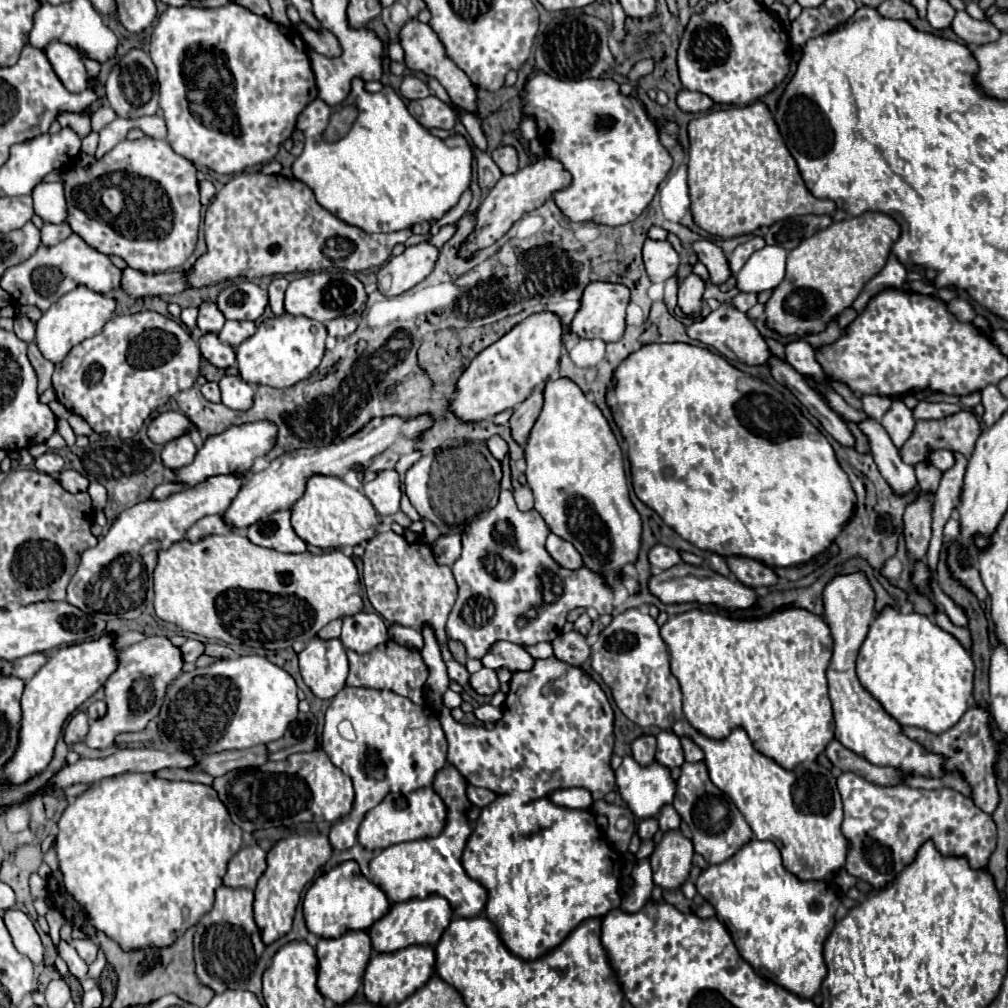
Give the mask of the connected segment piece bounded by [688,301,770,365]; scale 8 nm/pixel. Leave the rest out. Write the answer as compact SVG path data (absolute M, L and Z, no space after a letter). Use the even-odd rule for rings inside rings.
M720 303L718 309L710 311L704 319L694 321L688 327L688 335L692 339L702 341L704 345L714 347L716 351L720 351L724 357L732 359L732 361L742 361L746 365L766 365L770 349L764 341L764 337L760 335L760 331L754 327L754 323L746 317L746 313L738 311L732 303Z

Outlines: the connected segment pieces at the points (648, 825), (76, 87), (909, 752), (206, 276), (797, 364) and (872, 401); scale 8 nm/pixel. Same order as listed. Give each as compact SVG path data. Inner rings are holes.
M646 817L646 819L638 821L638 835L640 835L640 839L652 839L656 831L658 831L658 821L654 817Z
M52 41L46 47L46 57L52 63L58 79L70 93L80 93L88 87L88 73L82 55L74 47L62 41Z
M858 571L858 573L848 573L848 575L836 575L826 587L824 587L824 617L826 623L830 625L832 631L832 639L834 639L834 653L826 671L828 677L828 687L830 687L830 701L832 701L832 709L834 709L834 721L836 721L836 739L850 751L854 751L856 755L864 757L866 761L878 765L878 767L894 767L900 769L902 773L908 775L918 775L918 777L932 777L932 779L942 779L948 773L958 773L958 771L948 771L946 769L946 757L940 753L934 753L930 749L926 749L924 745L920 745L918 741L912 741L910 737L906 737L906 733L902 731L900 723L890 717L884 707L862 687L858 675L856 675L856 655L858 649L862 645L862 641L866 639L868 627L874 619L874 589L866 577L866 573Z
M242 173L232 177L212 199L204 219L206 231L206 253L196 259L188 271L168 271L146 275L134 269L122 271L122 287L130 297L146 295L176 295L190 287L218 285L228 279L246 277L248 281L264 275L286 275L286 273L318 273L324 269L348 269L352 273L376 269L386 263L396 243L404 243L412 231L394 231L394 233L366 233L356 225L348 225L330 211L326 211L314 197L314 191L298 181L286 179L282 175L264 175L264 173Z
M796 339L796 341L790 341L786 345L786 361L796 369L800 371L802 375L812 375L814 379L818 381L824 381L826 375L822 373L822 367L816 363L816 357L814 357L814 349L802 341L802 339Z
M866 395L864 399L862 399L862 405L864 405L864 411L870 415L870 417L874 417L874 419L882 419L882 415L890 409L890 405L892 405L892 399L888 399L888 397L876 397L876 395Z

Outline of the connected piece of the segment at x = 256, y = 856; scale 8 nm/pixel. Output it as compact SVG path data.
M246 845L230 859L228 871L224 875L224 885L256 889L256 883L264 871L266 871L266 851L260 845Z

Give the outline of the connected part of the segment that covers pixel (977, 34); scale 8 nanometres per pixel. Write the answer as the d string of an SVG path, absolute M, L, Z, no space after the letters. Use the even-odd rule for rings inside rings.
M958 11L950 27L962 41L972 47L996 41L1000 37L1000 31L990 21L976 21L966 11Z

